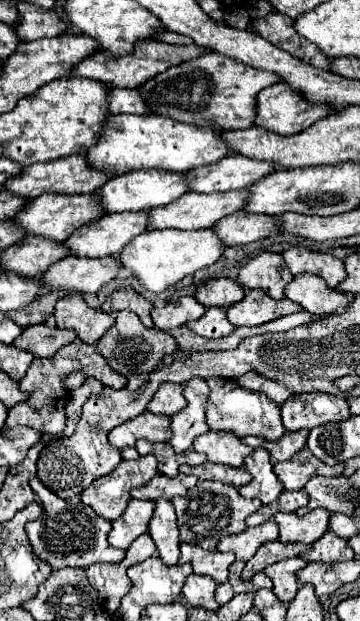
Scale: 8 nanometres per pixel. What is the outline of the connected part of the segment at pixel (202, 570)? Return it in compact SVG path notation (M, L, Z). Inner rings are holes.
M181 543L181 557L179 563L191 563L193 571L197 575L207 575L215 579L217 583L227 581L229 565L235 561L233 553L221 553L221 551L205 551L199 545Z

